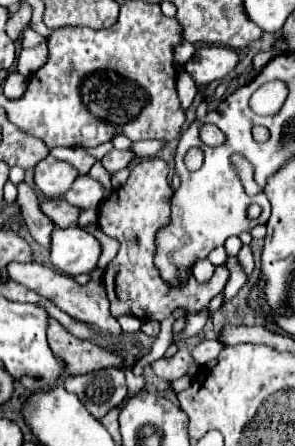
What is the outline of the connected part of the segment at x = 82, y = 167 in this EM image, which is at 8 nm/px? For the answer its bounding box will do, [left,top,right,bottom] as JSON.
[51,147,95,173]

